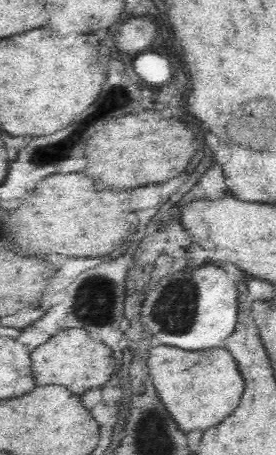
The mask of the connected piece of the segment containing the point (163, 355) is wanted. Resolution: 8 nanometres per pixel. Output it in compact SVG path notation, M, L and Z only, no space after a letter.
M155 346L148 355L149 375L154 381L157 396L185 434L194 429L206 431L218 425L240 403L244 379L234 357L225 347L189 352L170 346Z

